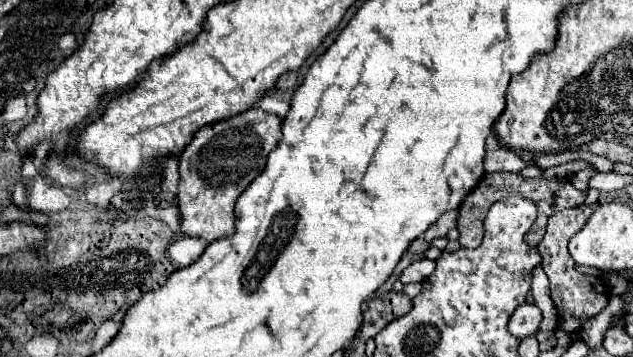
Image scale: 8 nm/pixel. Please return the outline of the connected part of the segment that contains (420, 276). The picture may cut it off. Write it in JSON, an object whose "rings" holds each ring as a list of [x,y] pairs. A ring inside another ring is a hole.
{"rings":[[[419,259],[415,263],[411,263],[403,273],[401,273],[401,281],[403,283],[415,283],[415,281],[425,281],[435,269],[435,261],[431,259]]]}

